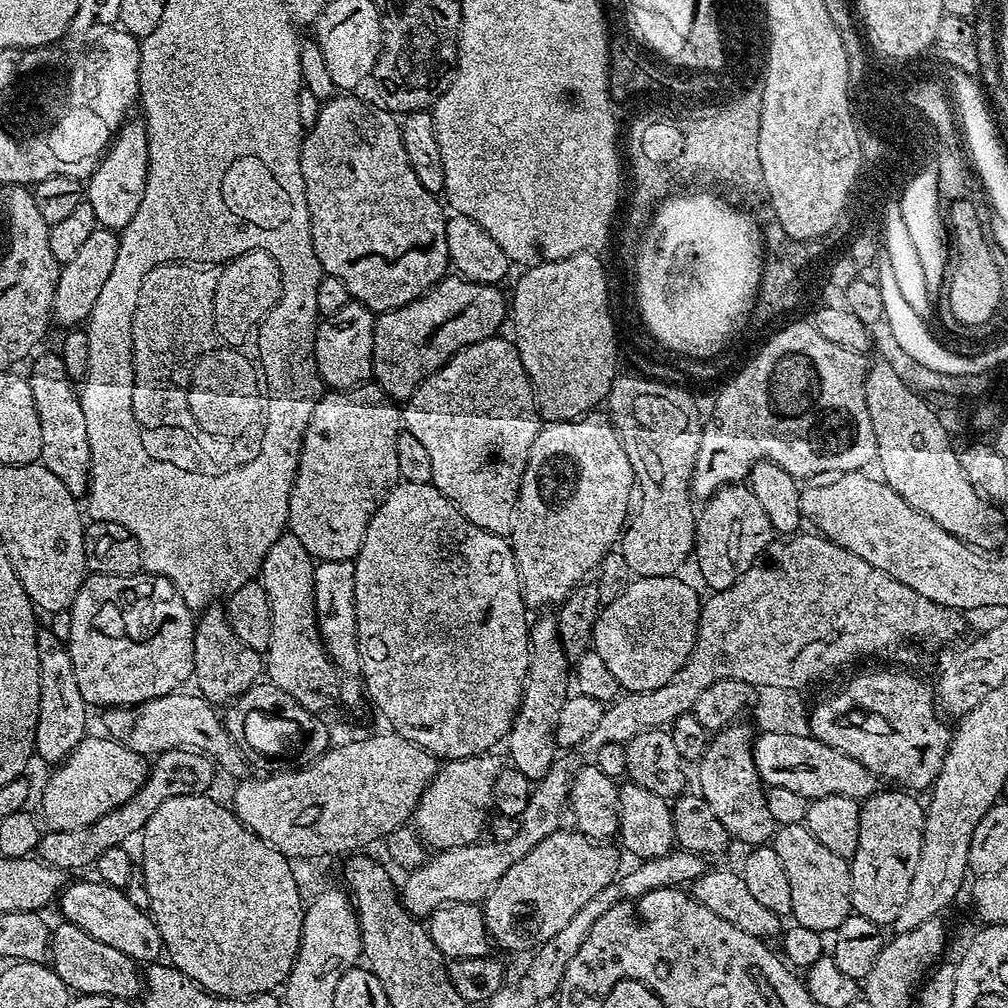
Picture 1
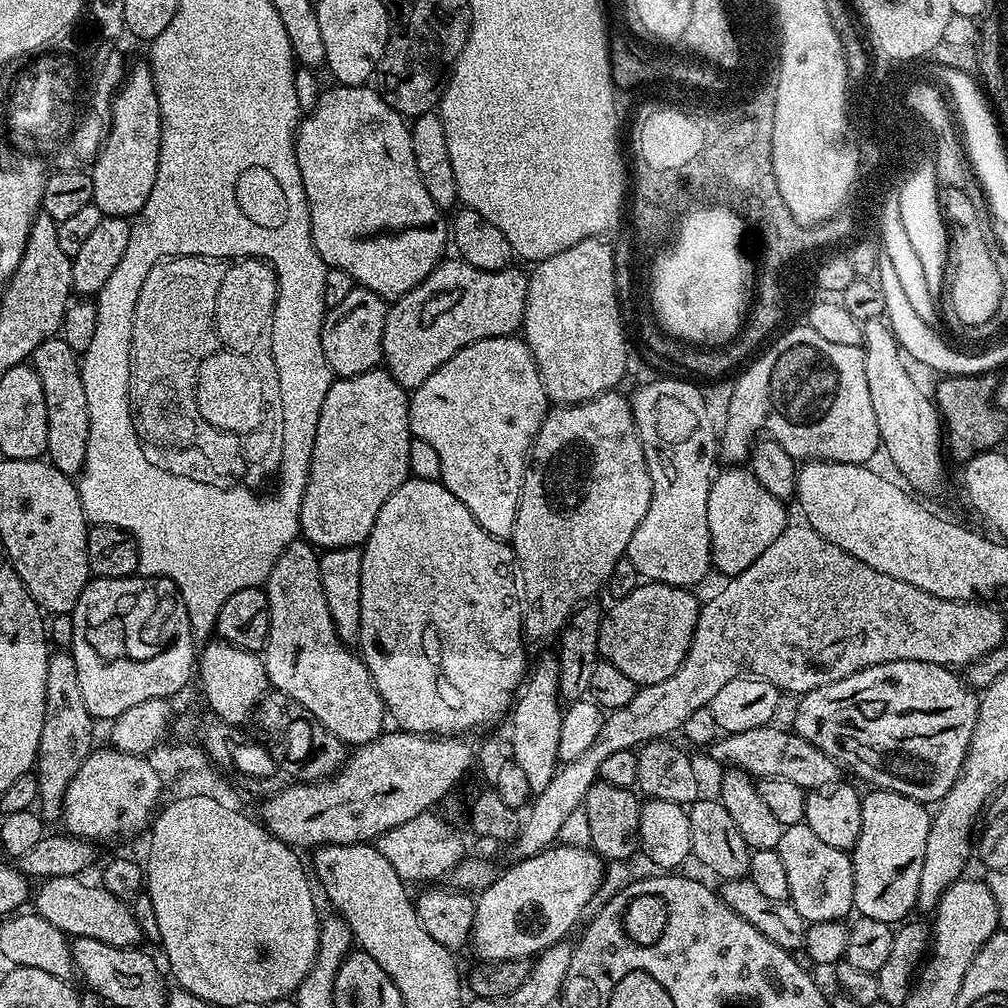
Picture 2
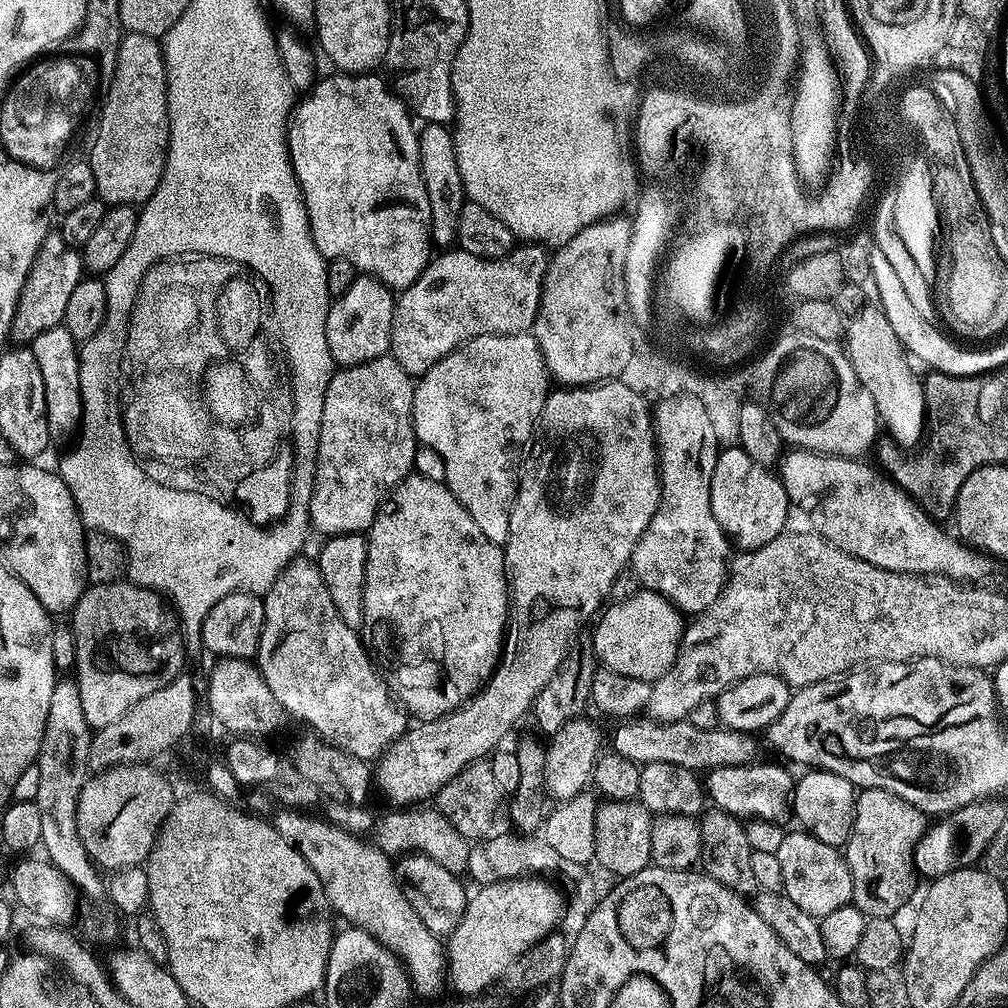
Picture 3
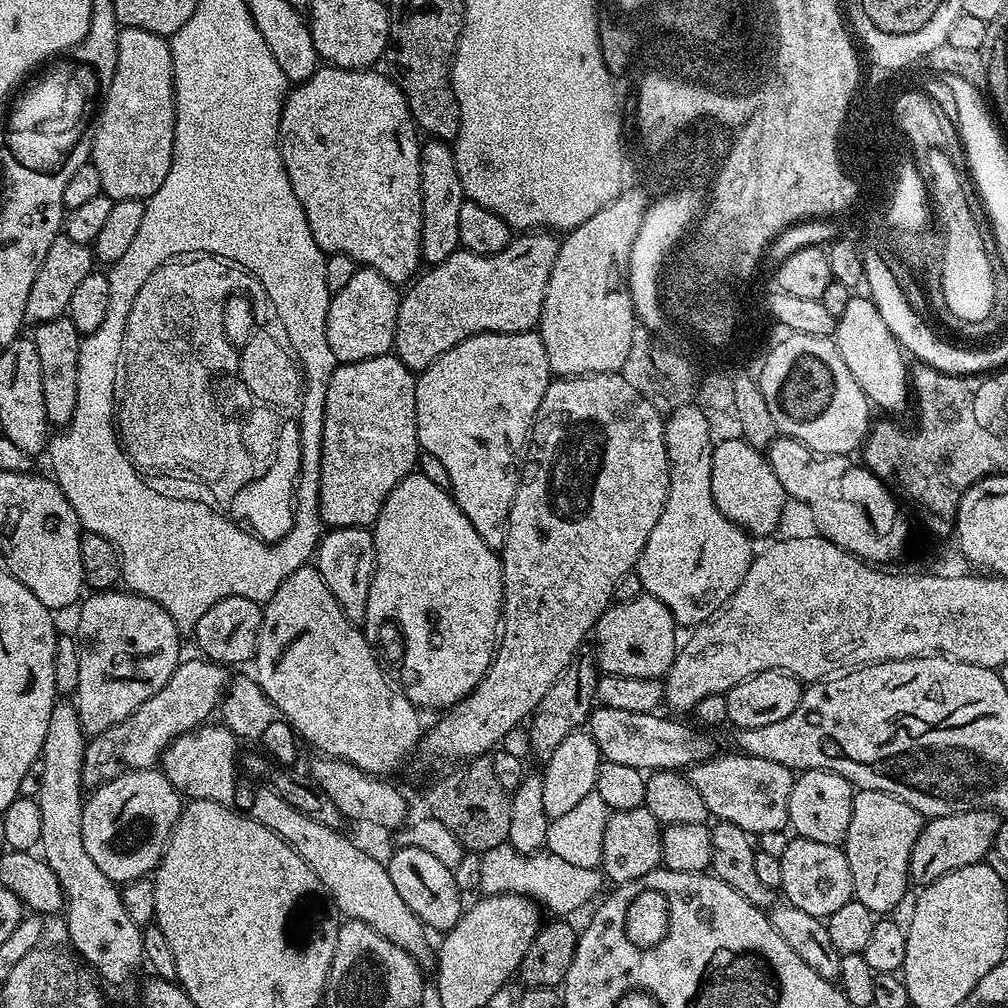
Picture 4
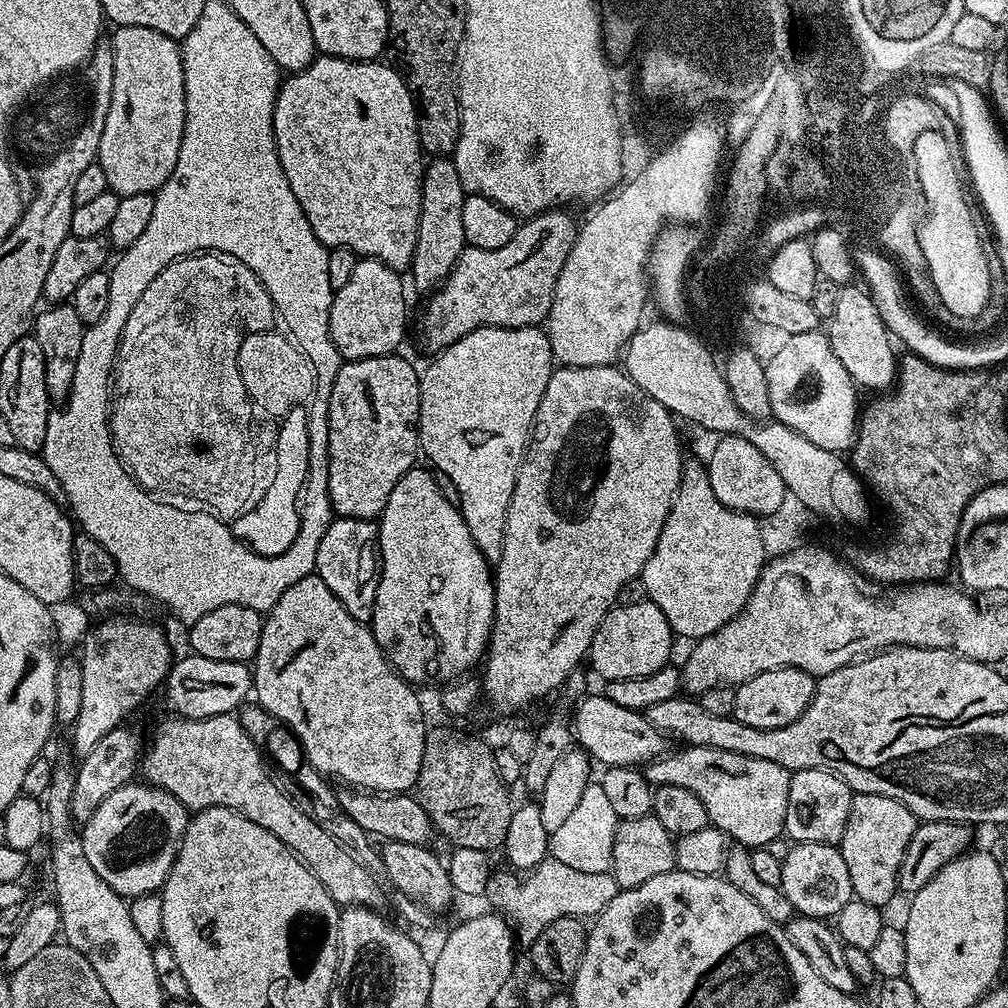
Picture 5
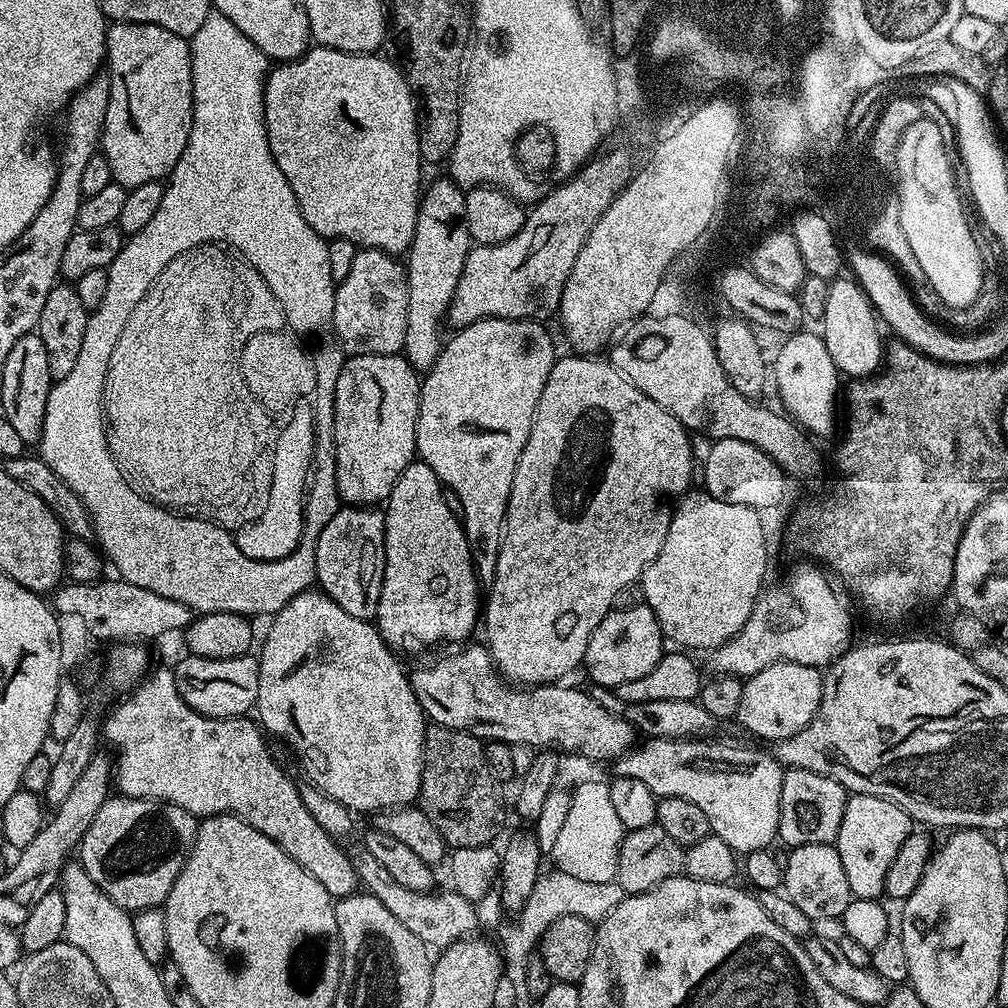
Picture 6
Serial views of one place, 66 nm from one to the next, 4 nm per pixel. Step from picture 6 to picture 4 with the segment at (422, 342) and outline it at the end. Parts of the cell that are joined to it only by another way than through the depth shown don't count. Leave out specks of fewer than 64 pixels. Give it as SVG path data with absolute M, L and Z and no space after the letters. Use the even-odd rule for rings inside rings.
M428 138L420 150L420 185L424 203L422 222L422 246L420 255L425 265L440 264L450 254L460 248L458 238L458 213L465 202L460 175L456 169L456 154L453 145L447 140Z

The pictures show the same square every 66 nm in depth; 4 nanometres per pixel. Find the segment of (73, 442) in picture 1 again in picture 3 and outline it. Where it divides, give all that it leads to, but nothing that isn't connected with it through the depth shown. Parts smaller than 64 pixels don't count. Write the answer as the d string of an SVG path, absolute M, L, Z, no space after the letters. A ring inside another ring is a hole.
M64 327L51 328L38 334L30 342L34 358L38 358L38 371L42 373L42 390L46 390L46 422L48 434L53 441L68 440L79 433L84 418L82 394L78 382L80 354L78 341Z

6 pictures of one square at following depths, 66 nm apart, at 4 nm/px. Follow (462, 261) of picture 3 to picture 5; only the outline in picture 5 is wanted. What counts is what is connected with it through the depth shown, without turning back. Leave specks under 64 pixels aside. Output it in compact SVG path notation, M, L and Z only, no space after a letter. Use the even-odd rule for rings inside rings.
M553 210L527 217L517 227L514 238L510 238L506 246L498 246L498 250L465 247L444 283L427 297L428 305L420 316L421 342L431 350L443 350L458 342L458 338L466 338L466 334L479 328L530 328L543 325L550 314L558 274L562 274L562 265L566 263L576 241L578 224L572 221L568 212L571 211Z

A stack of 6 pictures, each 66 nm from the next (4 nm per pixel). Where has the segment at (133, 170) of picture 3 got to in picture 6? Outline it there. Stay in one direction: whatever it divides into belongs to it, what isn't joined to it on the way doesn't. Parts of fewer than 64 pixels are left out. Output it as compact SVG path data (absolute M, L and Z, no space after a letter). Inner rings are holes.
M112 22L107 25L108 37L104 43L106 68L110 78L110 98L106 106L104 134L102 137L102 155L110 162L110 174L113 181L124 188L146 186L146 182L163 181L172 175L174 166L178 166L178 158L182 158L182 150L186 150L186 142L192 129L192 49L189 41L178 34L170 34L170 30L162 30L162 26L153 24L121 24Z

